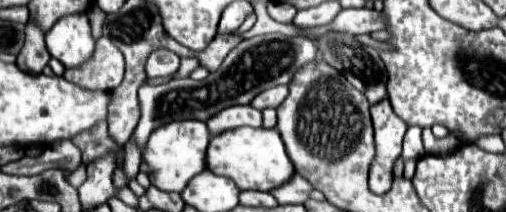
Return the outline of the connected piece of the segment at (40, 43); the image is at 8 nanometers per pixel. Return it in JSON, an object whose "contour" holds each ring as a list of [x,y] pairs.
{"contour":[[[27,24],[25,34],[27,38],[25,38],[25,46],[17,56],[17,66],[23,72],[39,74],[51,60],[51,54],[45,48],[45,36],[41,36],[41,30],[35,24]]]}

